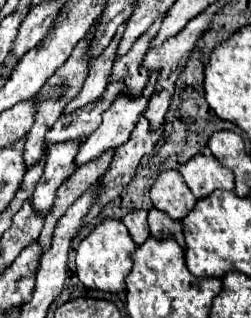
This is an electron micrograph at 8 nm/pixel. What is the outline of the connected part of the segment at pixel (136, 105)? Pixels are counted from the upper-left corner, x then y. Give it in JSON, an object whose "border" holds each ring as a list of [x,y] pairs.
{"border":[[[156,77],[150,79],[150,83],[144,87],[142,95],[136,99],[132,99],[132,95],[124,95],[124,91],[116,97],[112,107],[102,115],[100,127],[82,143],[82,147],[76,155],[78,165],[88,163],[94,157],[102,155],[104,151],[108,151],[112,147],[120,147],[122,143],[128,141],[132,129],[138,123],[140,113],[146,111],[154,85],[156,85]]]}

